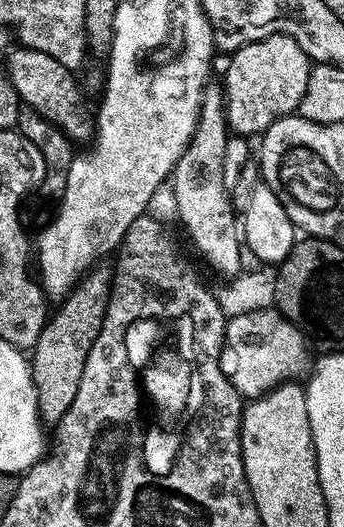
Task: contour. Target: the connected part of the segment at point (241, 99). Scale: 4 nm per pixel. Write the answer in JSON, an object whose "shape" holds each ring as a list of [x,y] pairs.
{"shape":[[[268,35],[243,45],[228,59],[223,94],[225,122],[229,124],[230,132],[238,136],[260,136],[275,120],[292,115],[300,108],[307,93],[311,60],[292,35]]]}

